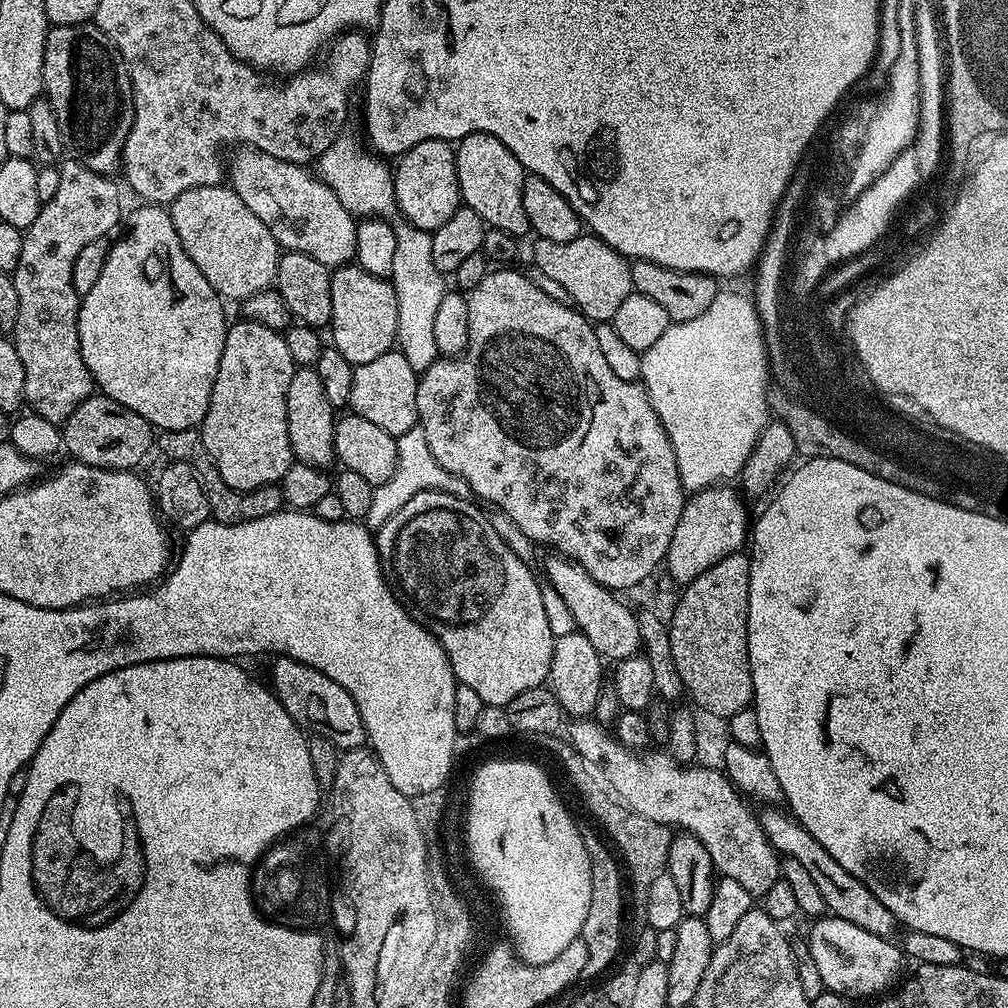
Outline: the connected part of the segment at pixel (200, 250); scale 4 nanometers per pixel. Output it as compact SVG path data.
M219 183L186 190L172 200L170 211L182 250L190 254L190 262L202 270L202 278L210 282L217 296L243 302L273 287L282 249L231 186Z

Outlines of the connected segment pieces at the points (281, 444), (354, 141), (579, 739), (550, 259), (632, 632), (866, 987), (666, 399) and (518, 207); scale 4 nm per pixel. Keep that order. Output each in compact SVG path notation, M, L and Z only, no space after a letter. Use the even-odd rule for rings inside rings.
M237 320L237 324L232 322L228 325L222 362L210 394L210 406L204 415L202 435L208 457L216 465L222 482L236 492L253 492L255 488L279 482L294 463L286 422L286 390L290 390L290 378L296 373L297 365L293 364L290 350L277 329L267 328L253 320Z
M341 134L321 154L318 176L338 196L338 201L356 218L392 218L397 215L396 195L392 181L393 169L379 155L366 150L361 137Z
M576 718L571 723L567 725L567 743L586 762L591 761L591 756L596 756L597 766L604 771L603 783L610 789L611 795L631 812L650 818L650 822L675 826L698 838L698 842L702 842L710 853L717 873L746 886L754 898L765 897L781 880L781 857L770 846L759 815L748 809L749 801L728 781L719 767L681 766L664 750L636 751L626 748L595 718Z
M582 234L570 242L537 239L532 248L531 263L566 290L569 301L593 322L610 322L618 306L633 292L632 265L629 257L614 250L591 234Z
M548 554L544 560L544 576L543 579L548 579L547 583L560 595L562 602L566 602L566 610L570 610L577 629L583 636L590 638L590 646L598 650L601 658L619 662L641 651L636 612L628 609L612 589L594 582L594 578L590 578L590 574L586 574L580 564L559 554Z
M831 914L819 917L813 924L816 925L813 926L812 933L807 933L806 936L808 949L810 954L814 954L814 962L822 973L822 982L827 991L849 998L876 998L887 993L901 979L900 971L906 965L906 957L899 943L886 936L870 934L859 926L854 926L854 922L846 922Z
M720 290L703 314L690 318L690 322L669 323L666 334L640 357L640 380L674 446L674 458L678 458L678 474L685 493L698 493L735 481L746 466L762 430L770 423L770 363L764 348L764 327L759 323L751 295Z
M475 132L462 138L455 145L458 186L463 207L474 210L489 228L506 230L517 238L529 235L526 210L522 206L522 186L526 169L498 138L485 132Z

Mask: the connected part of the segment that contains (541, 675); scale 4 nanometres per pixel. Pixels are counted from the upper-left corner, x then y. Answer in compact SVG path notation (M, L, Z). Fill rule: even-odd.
M441 492L414 494L414 498L410 498L410 502L406 502L406 506L402 506L402 510L394 514L394 518L390 518L390 522L386 522L379 528L374 539L380 555L380 564L384 567L384 575L390 581L391 587L398 593L400 603L412 613L412 617L417 622L436 635L436 641L440 643L442 650L446 650L446 658L452 663L452 673L456 675L457 681L470 686L470 690L474 690L478 698L482 698L484 705L507 708L510 702L514 702L514 698L518 698L518 694L539 688L547 681L550 674L550 662L554 658L556 637L552 635L550 622L546 618L546 606L542 606L544 588L538 576L538 581L536 581L535 574L528 569L531 567L525 561L520 560L518 554L514 554L514 550L510 550L510 546L502 542L502 538L498 538L498 530L494 530L494 526L488 521L485 509L475 507L480 506L470 500L454 498L454 494L442 494Z

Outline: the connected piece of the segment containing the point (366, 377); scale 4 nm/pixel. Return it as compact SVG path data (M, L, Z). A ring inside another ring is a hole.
M399 350L382 354L382 358L374 358L374 362L358 364L354 367L354 382L350 386L350 398L347 407L366 422L374 422L381 430L391 436L401 436L417 427L416 395L418 394L417 372Z

